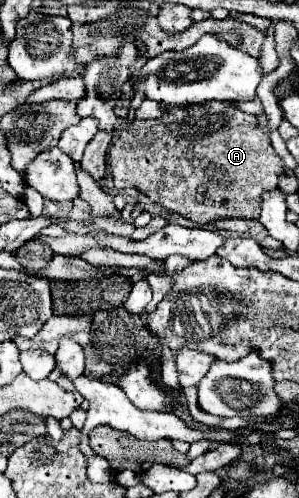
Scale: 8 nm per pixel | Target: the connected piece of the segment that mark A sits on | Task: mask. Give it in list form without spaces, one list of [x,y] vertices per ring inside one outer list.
[[[209,101],[195,107],[161,105],[165,115],[151,121],[133,119],[119,127],[109,147],[109,171],[115,187],[135,187],[145,193],[163,213],[179,213],[197,225],[217,219],[259,219],[259,201],[265,189],[277,189],[283,161],[269,141],[269,133],[257,127],[257,117],[239,111],[231,103]]]

